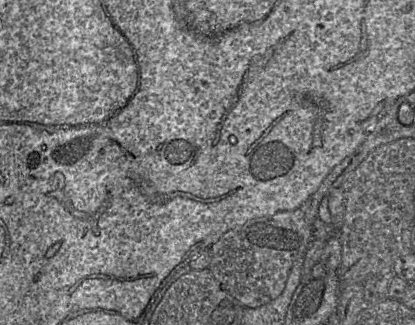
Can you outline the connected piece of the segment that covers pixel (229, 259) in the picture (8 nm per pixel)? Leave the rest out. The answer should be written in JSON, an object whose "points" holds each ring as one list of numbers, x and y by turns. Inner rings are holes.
{"points":[[301,208,251,219,245,224,224,233,211,246,211,260,208,269,220,284,220,287,229,292,243,307,260,307,282,293,293,263,305,256,312,239,312,226,307,223]]}

